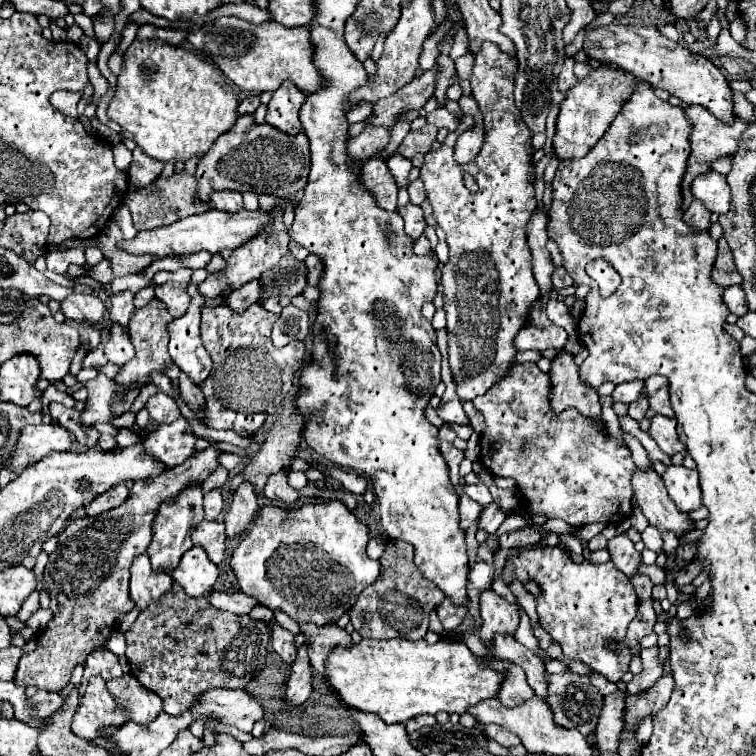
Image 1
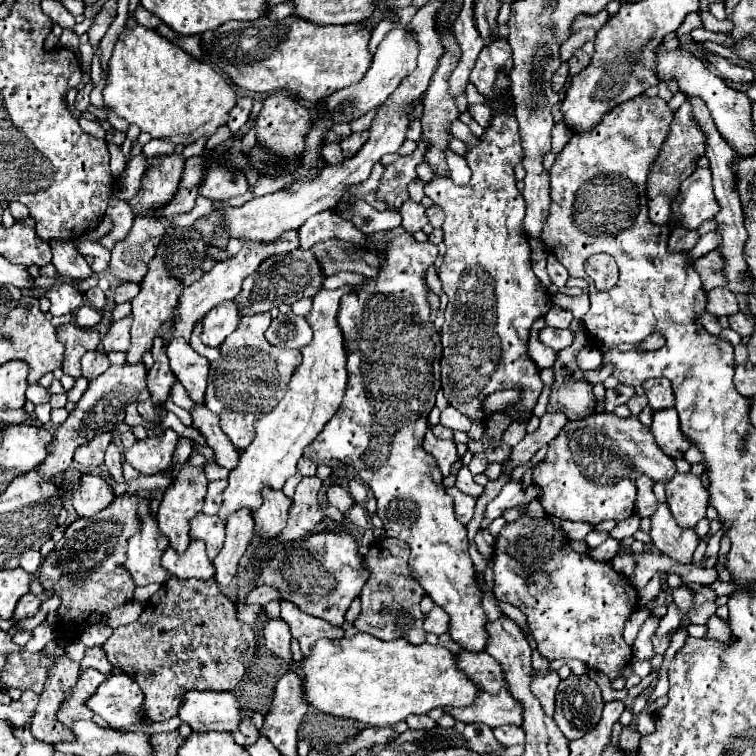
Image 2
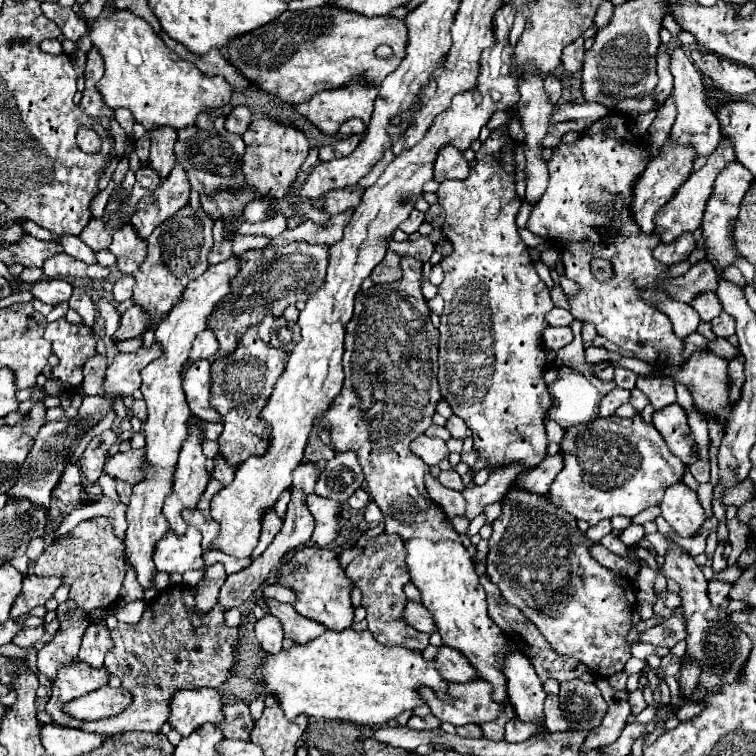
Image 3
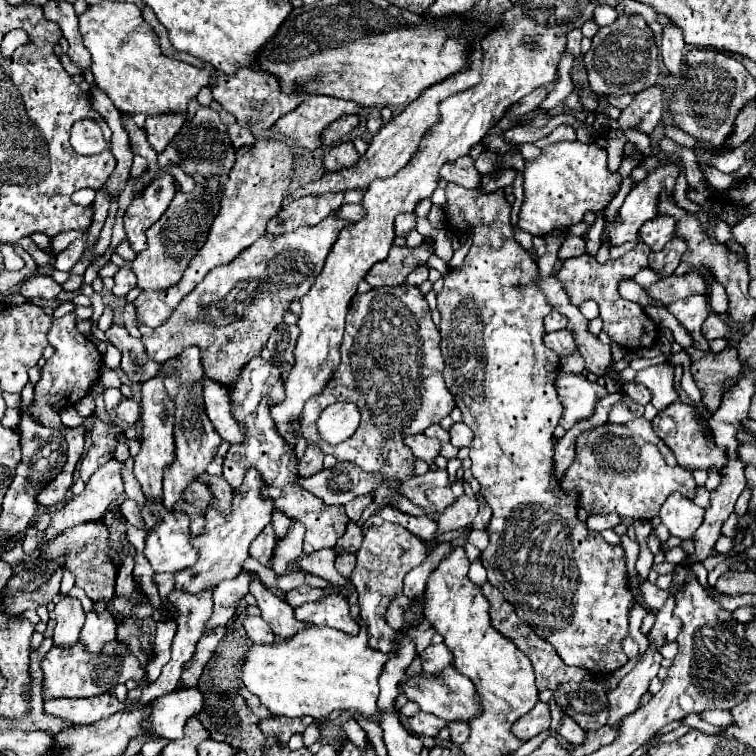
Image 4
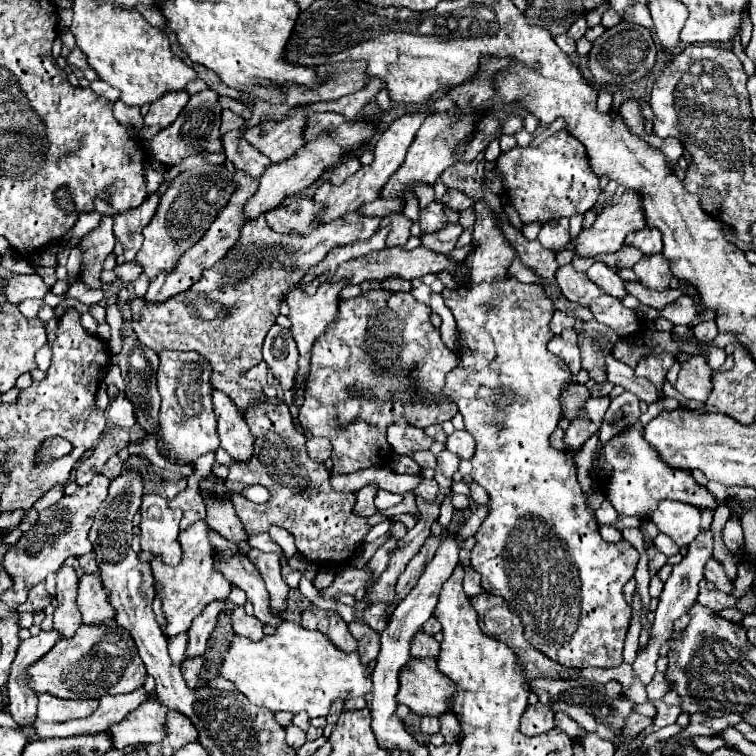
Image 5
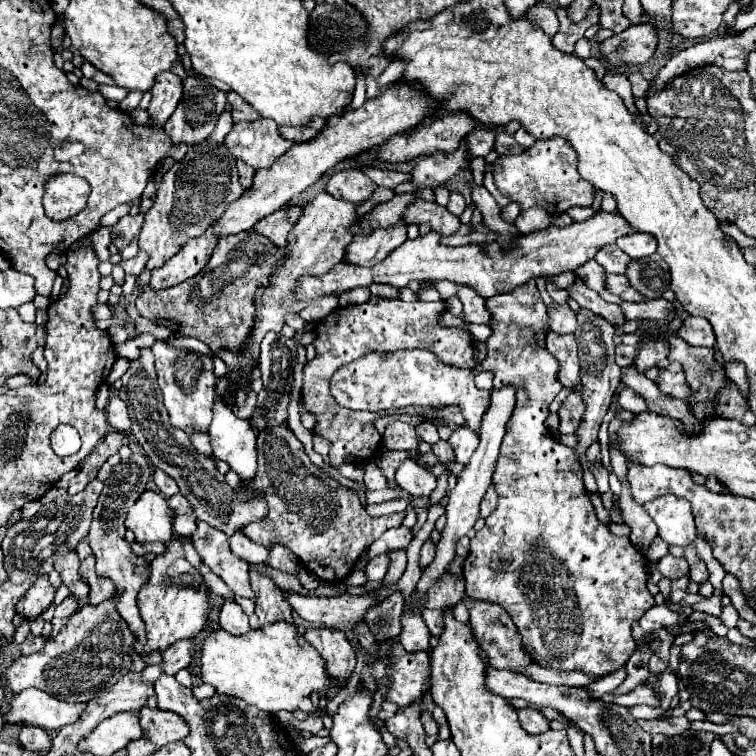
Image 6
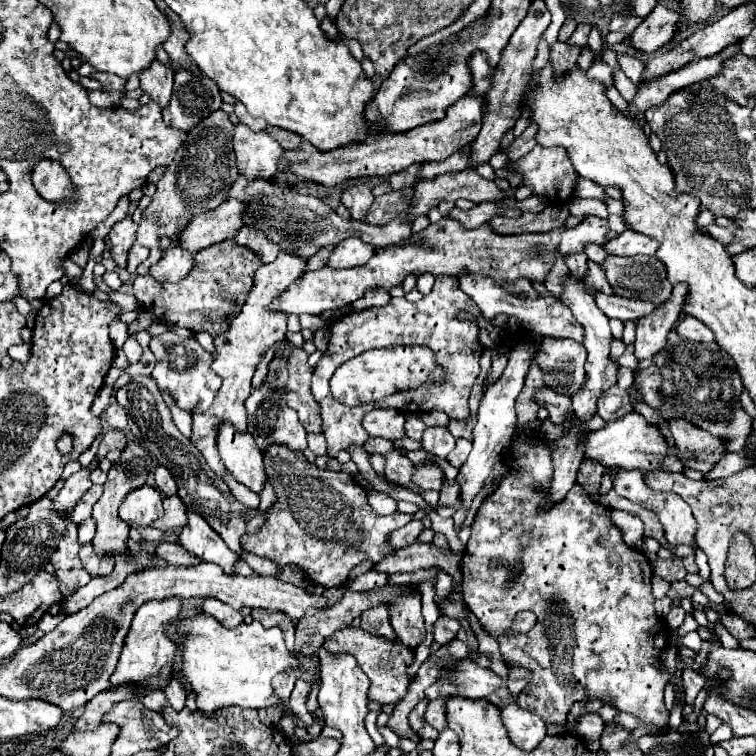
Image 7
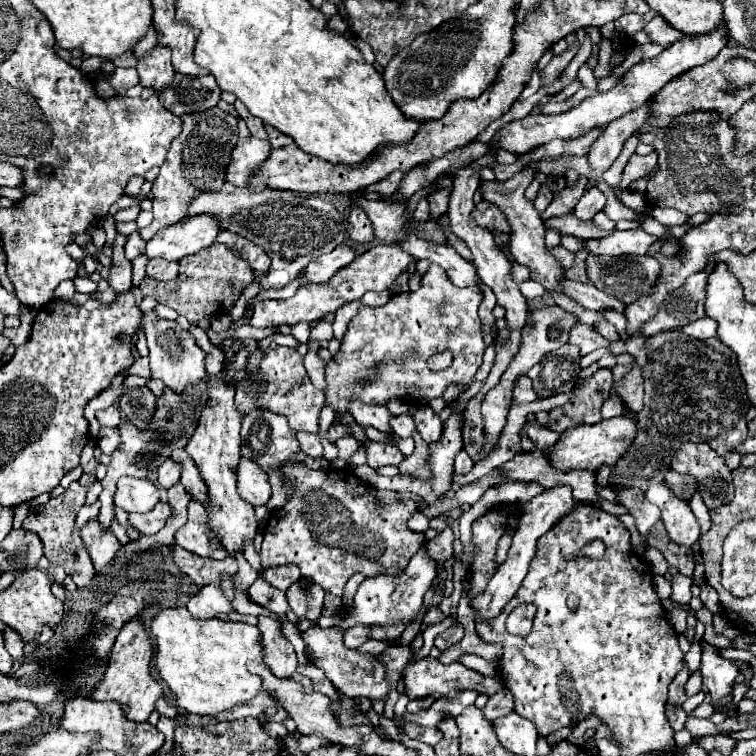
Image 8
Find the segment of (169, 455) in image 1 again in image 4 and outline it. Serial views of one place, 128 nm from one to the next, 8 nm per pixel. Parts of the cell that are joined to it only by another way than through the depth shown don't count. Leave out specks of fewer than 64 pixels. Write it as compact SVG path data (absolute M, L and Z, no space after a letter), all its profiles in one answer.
M110 460L110 462L106 462L104 466L100 466L100 468L90 476L90 480L86 482L84 492L82 492L80 496L72 496L60 510L56 510L56 512L52 514L52 522L50 522L50 526L46 528L46 532L44 532L42 540L40 540L40 544L46 544L46 542L54 540L56 536L60 536L62 532L66 532L66 530L72 528L72 526L78 526L78 524L84 524L84 522L98 522L98 520L102 520L102 516L104 516L104 512L108 510L110 502L114 502L116 496L120 496L120 494L124 492L124 484L122 484L120 470L122 470L122 464L120 464L118 460Z

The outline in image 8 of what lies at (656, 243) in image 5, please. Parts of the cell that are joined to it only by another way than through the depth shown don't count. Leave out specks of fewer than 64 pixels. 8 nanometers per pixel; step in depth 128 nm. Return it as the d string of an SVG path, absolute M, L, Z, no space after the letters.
M644 230L612 232L608 238L584 240L584 250L596 256L620 256L620 254L646 254L646 248L658 240Z

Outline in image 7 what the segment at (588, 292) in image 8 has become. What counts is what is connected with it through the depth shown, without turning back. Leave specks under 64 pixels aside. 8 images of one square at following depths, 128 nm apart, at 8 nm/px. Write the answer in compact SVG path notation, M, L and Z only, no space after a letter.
M594 292L594 300L608 318L618 318L622 322L648 316L652 310L650 304L646 304L644 300L626 300L620 296L606 296L602 292Z

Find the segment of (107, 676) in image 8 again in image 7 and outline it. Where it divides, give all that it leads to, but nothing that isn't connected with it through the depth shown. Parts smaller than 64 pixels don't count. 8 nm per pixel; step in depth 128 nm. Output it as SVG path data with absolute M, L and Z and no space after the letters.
M166 598L166 600L150 600L142 604L132 620L130 632L124 638L122 654L118 660L118 666L110 678L110 688L118 686L130 686L134 690L134 696L144 698L150 692L150 684L146 682L150 676L160 676L158 690L164 690L170 682L170 670L172 660L178 650L178 646L166 636L166 626L170 626L174 620L178 620L180 614L180 598Z

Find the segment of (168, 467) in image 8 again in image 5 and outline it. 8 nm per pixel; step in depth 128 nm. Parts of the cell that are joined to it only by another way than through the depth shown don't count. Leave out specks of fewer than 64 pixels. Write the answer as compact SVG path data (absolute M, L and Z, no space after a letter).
M182 478L182 480L178 480L178 482L168 482L168 480L162 480L162 486L164 486L164 494L166 494L166 498L172 500L178 492L182 492L184 488L187 488L187 482Z

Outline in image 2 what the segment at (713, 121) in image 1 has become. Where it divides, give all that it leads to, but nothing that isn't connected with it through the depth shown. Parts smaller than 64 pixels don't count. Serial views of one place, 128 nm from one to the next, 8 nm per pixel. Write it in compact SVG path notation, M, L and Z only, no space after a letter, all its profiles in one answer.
M684 102L674 112L670 132L668 132L668 136L666 136L662 148L660 148L656 162L650 168L650 176L648 176L648 182L646 182L650 222L654 222L654 224L668 224L670 222L670 200L674 198L674 192L678 192L682 180L686 180L686 176L690 176L690 172L694 172L696 160L700 156L704 156L704 136L692 120L690 104Z

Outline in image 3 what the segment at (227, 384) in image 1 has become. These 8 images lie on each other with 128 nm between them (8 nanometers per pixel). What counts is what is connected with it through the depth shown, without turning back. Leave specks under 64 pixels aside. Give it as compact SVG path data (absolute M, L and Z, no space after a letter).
M258 328L246 332L242 348L230 356L230 360L220 360L212 364L212 404L224 418L224 432L218 438L220 452L224 460L238 468L244 460L252 456L264 456L270 438L270 426L260 418L266 398L270 396L276 380L284 372L284 352L264 344L258 338Z

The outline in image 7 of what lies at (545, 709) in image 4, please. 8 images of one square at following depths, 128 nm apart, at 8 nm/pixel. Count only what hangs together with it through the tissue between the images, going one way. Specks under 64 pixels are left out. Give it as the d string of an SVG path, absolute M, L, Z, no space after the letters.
M508 704L500 716L510 742L526 752L534 750L546 736L546 724L538 720L538 716L520 710L516 704Z

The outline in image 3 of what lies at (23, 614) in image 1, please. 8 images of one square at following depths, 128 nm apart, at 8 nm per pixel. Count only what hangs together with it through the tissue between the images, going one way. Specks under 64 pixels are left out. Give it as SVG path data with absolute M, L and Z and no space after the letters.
M36 574L24 576L22 592L16 596L12 610L10 610L10 616L20 618L22 614L34 610L36 606L46 604L60 584L62 584L62 578L56 578L56 576L50 576L50 578L42 578Z

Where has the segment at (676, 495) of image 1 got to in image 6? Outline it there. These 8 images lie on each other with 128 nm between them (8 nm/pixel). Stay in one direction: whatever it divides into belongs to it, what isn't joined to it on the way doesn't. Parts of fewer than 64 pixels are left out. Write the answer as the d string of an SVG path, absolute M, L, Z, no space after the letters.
M672 494L660 496L652 502L648 502L646 512L652 516L652 520L658 526L658 536L676 546L690 546L696 538L696 526L692 518L690 502Z

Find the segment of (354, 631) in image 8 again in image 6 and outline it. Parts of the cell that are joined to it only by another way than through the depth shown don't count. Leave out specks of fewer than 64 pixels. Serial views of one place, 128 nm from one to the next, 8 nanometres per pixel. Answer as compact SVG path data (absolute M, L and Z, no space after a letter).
M394 592L384 602L374 606L374 610L370 610L370 614L366 614L364 622L376 640L382 642L392 636L396 638L396 636L400 636L398 618L402 616L402 610L404 610L404 598L400 592Z

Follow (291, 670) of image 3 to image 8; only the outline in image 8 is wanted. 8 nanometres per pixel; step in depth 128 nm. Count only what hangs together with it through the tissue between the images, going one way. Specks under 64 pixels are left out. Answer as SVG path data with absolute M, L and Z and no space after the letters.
M184 606L162 608L150 622L150 632L156 640L156 662L154 668L158 670L160 678L168 684L172 704L180 710L192 714L216 714L226 708L232 708L238 702L252 700L262 686L260 676L252 676L246 670L250 660L262 660L264 648L258 626L248 626L242 622L222 622L222 620L194 620Z

